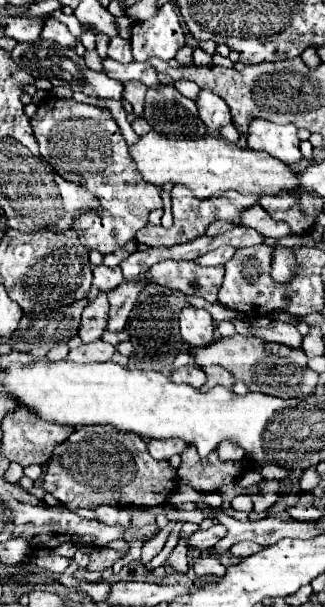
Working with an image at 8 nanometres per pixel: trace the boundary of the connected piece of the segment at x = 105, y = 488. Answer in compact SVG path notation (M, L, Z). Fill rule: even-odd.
M94 425L76 429L62 445L58 445L48 463L42 487L56 497L66 509L112 507L156 507L164 505L178 487L176 469L168 461L150 457L142 437L120 433L110 425Z

